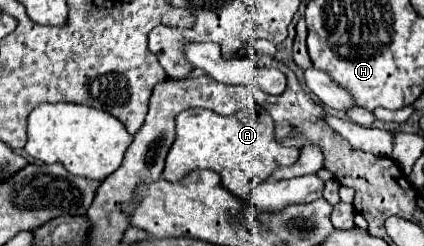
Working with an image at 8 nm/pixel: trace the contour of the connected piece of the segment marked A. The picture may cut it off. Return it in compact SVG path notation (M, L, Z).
M187 109L183 113L177 115L177 139L167 155L165 161L165 171L163 171L163 179L167 181L181 181L185 175L189 175L195 169L213 169L221 175L223 179L223 187L227 191L231 191L235 197L249 201L253 189L263 183L265 179L271 177L271 173L281 167L281 165L295 165L297 157L299 157L299 147L285 147L275 139L275 121L273 117L265 111L265 109L257 109L257 111L241 111L229 117L217 115L213 111L207 109Z

